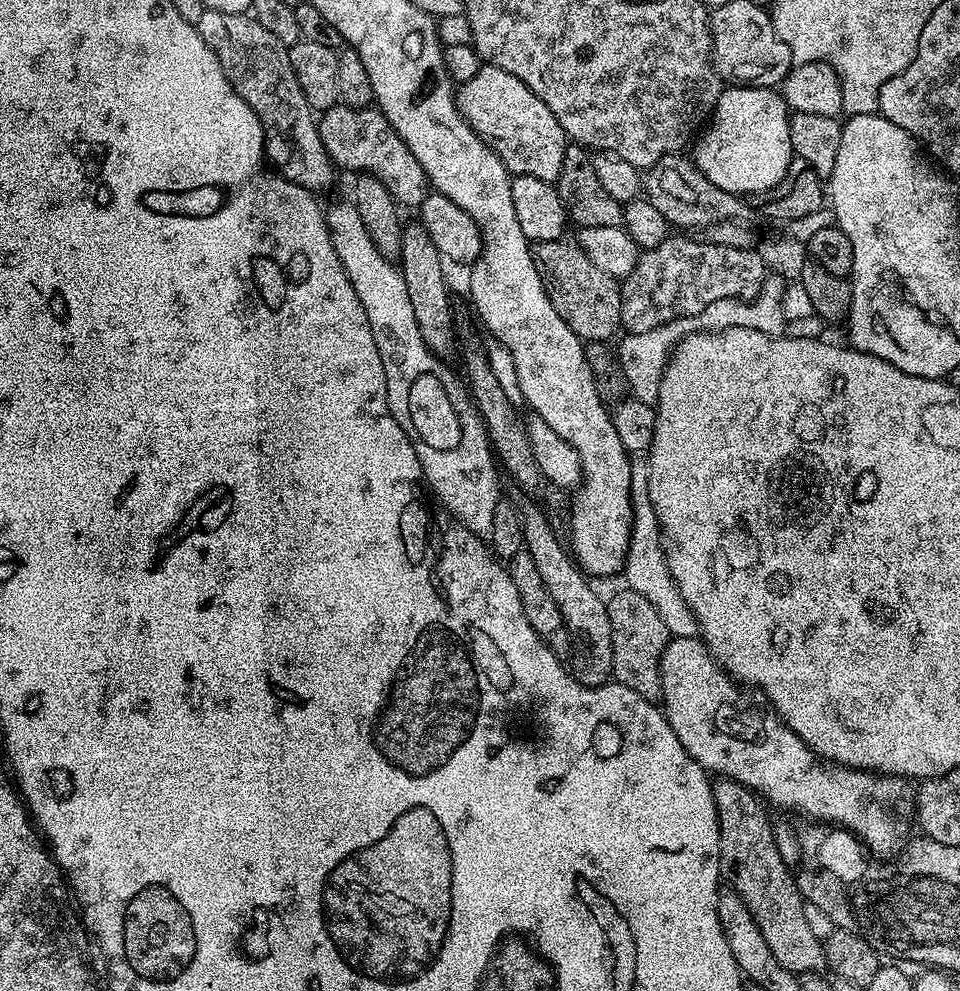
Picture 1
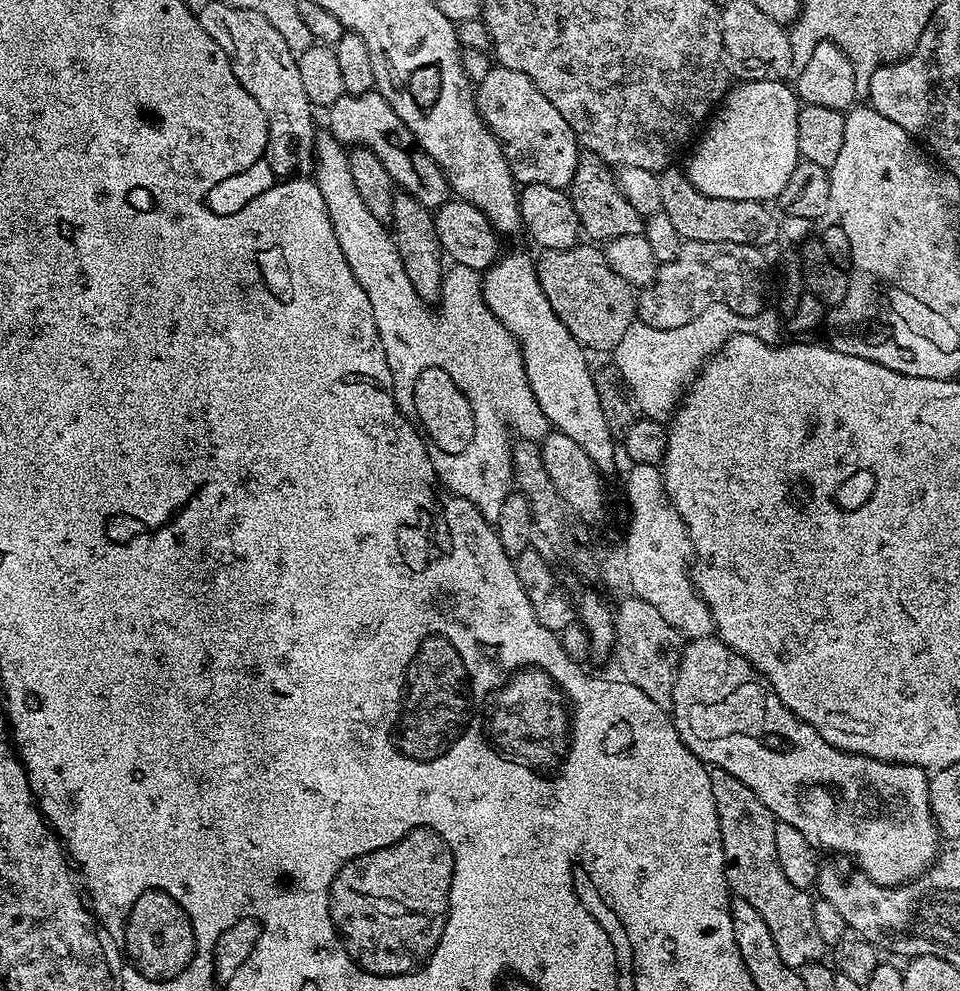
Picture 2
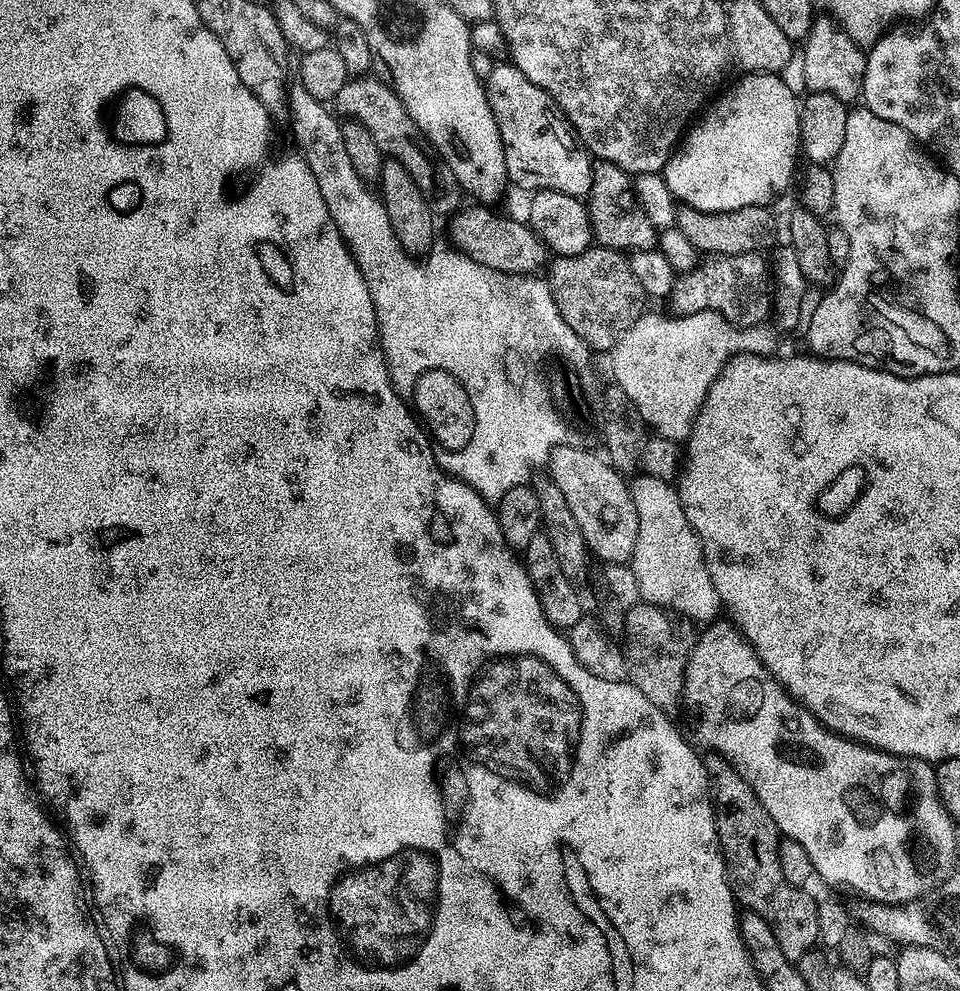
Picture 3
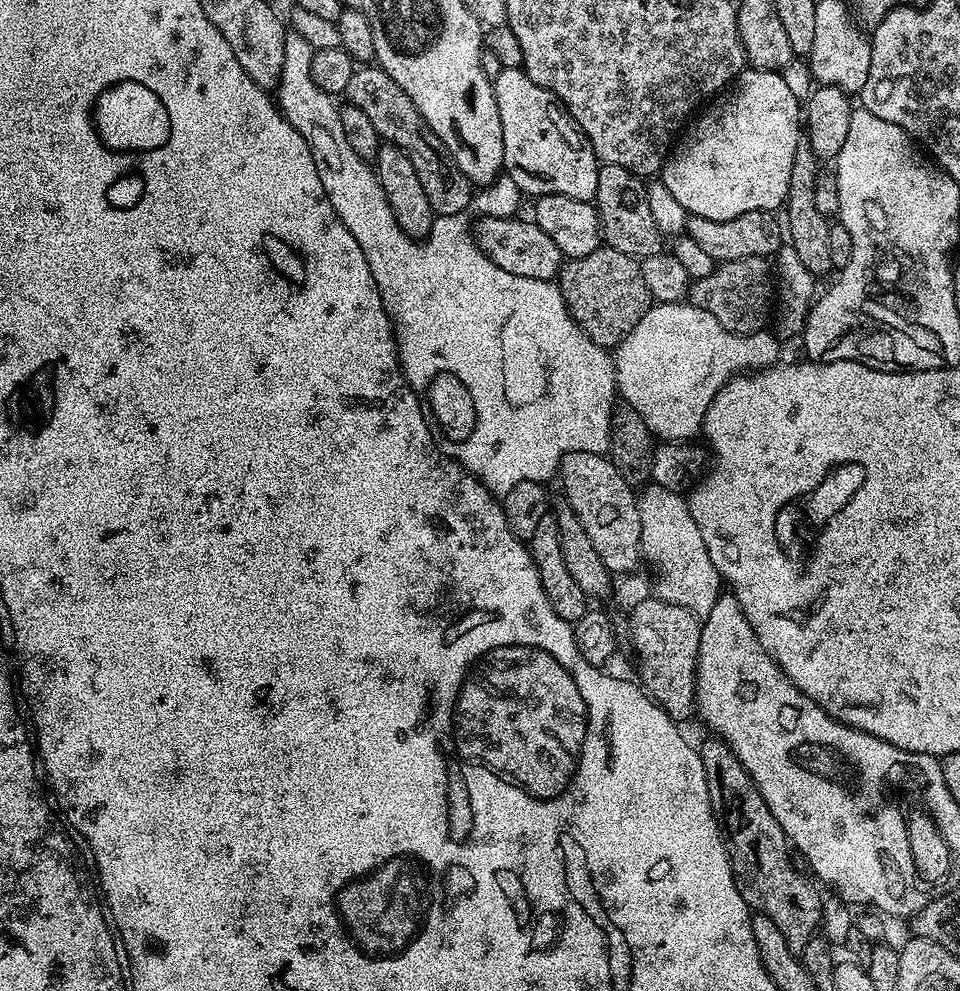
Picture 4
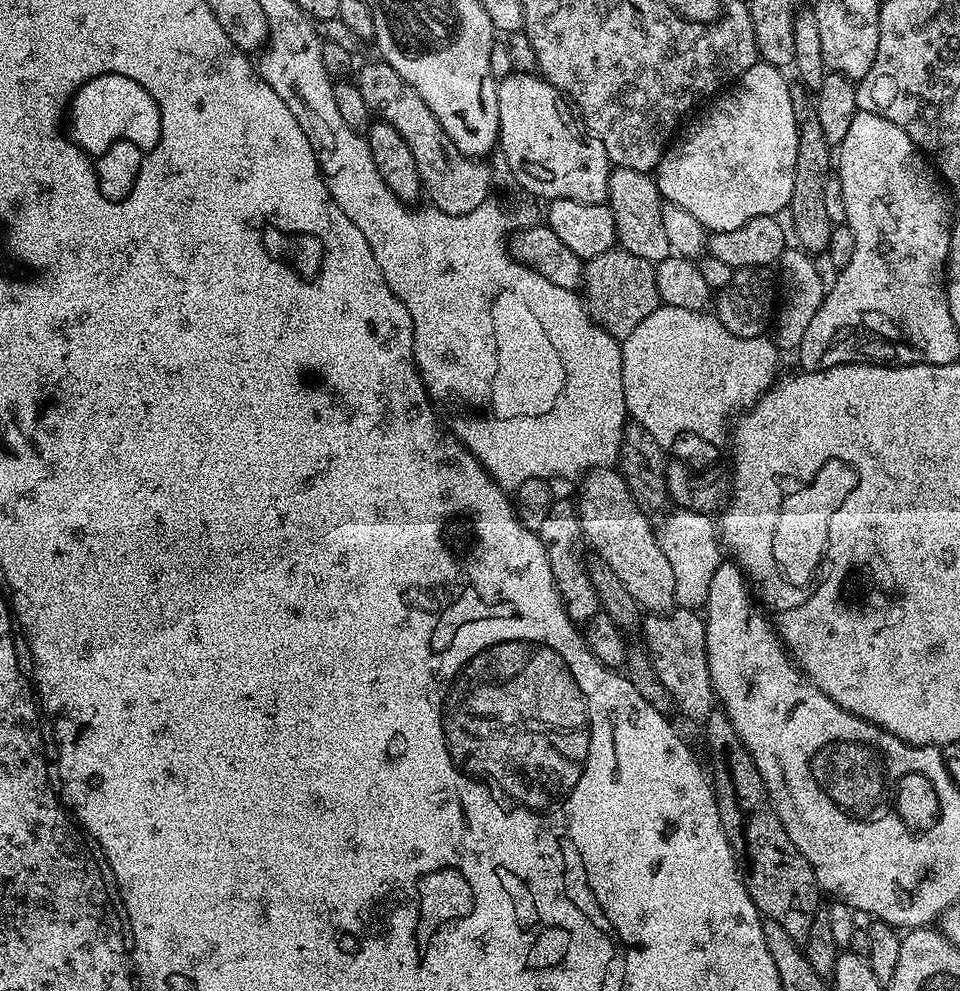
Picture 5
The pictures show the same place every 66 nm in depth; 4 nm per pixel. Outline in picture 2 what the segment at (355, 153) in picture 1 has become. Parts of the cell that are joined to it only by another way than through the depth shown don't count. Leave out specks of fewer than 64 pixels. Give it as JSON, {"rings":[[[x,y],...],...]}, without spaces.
{"rings":[[[373,90],[357,96],[339,96],[335,102],[328,105],[326,115],[327,131],[332,133],[336,141],[343,146],[365,148],[376,154],[378,162],[386,166],[397,189],[408,192],[414,198],[418,198],[422,206],[433,210],[449,200],[450,189],[443,170],[434,162],[434,158],[430,158],[430,154],[420,149],[406,122],[402,122],[402,118],[394,114],[394,106],[390,106],[390,102],[386,102],[386,98],[382,98],[380,92]]]}

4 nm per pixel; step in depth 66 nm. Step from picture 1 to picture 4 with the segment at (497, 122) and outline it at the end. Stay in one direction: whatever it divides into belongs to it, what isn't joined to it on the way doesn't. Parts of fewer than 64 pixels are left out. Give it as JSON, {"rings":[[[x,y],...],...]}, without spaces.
{"rings":[[[501,68],[492,81],[492,93],[498,102],[498,118],[502,118],[504,154],[510,161],[506,174],[519,186],[521,193],[528,195],[529,192],[532,198],[562,194],[566,198],[595,201],[601,161],[596,159],[596,151],[572,121],[559,98],[550,90],[538,86],[538,82],[529,78],[523,68]]]}

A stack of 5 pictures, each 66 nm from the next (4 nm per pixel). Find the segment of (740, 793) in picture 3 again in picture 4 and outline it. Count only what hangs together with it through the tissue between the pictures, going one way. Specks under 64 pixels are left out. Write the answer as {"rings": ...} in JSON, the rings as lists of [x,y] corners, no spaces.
{"rings":[[[708,739],[712,740],[699,745],[698,751],[706,770],[712,808],[716,811],[721,829],[725,833],[732,832],[730,859],[738,894],[742,894],[753,913],[770,918],[770,922],[778,926],[782,938],[786,938],[786,946],[799,954],[820,928],[821,893],[816,893],[804,881],[803,874],[796,872],[788,857],[788,837],[782,826],[778,826],[778,818],[770,814],[770,806],[766,806],[766,798],[762,798],[754,778],[746,774],[746,766],[738,762],[734,750],[730,750],[724,740]]]}

